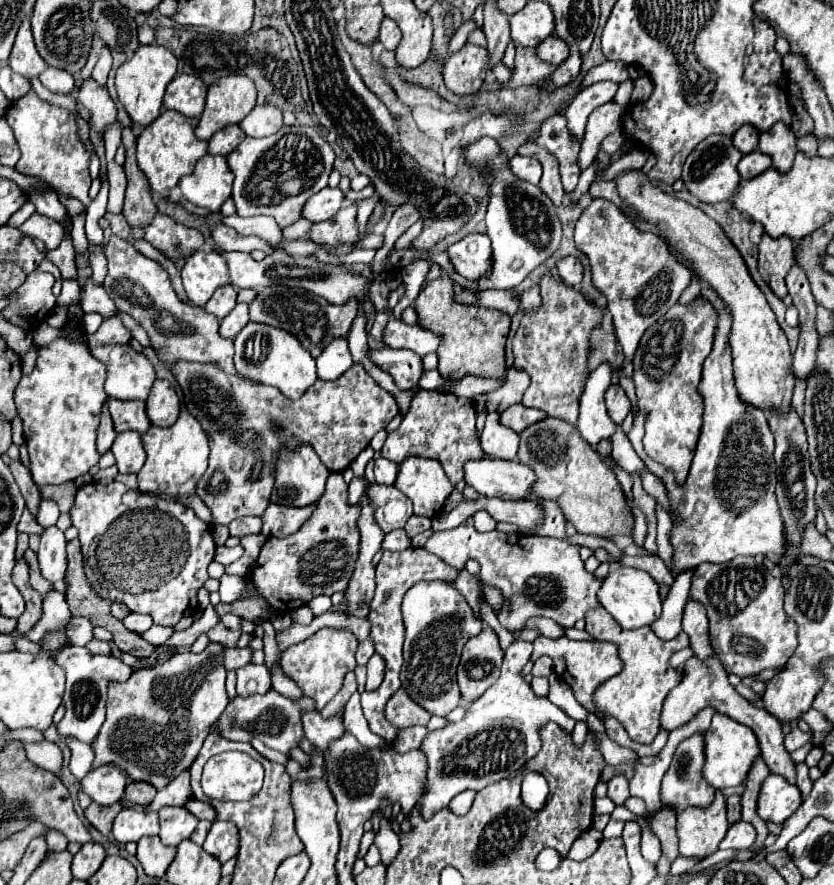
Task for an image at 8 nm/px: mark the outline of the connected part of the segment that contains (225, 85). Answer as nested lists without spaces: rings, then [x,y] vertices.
[[[245,75],[221,77],[207,89],[205,109],[199,117],[195,135],[209,141],[213,133],[231,123],[241,123],[245,115],[255,107],[255,85]]]

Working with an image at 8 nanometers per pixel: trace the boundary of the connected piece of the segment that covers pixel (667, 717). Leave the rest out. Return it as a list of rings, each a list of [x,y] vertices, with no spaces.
[[[695,655],[685,663],[685,671],[683,671],[683,681],[681,685],[677,685],[663,703],[661,709],[661,729],[663,731],[673,731],[685,723],[689,723],[701,709],[705,707],[713,707],[719,713],[729,715],[731,719],[737,719],[739,723],[747,725],[753,729],[755,737],[759,739],[761,745],[761,755],[769,767],[771,773],[785,777],[785,781],[789,781],[791,785],[795,785],[795,765],[789,757],[789,753],[783,747],[783,731],[781,731],[781,723],[775,717],[769,717],[769,713],[765,713],[761,707],[749,703],[745,697],[737,695],[737,691],[731,687],[731,683],[727,681],[727,673],[723,669],[723,665],[715,659],[715,655],[707,661],[699,661]]]

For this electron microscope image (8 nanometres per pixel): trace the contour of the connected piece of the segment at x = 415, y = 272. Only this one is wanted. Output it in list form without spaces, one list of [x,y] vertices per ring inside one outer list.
[[[418,260],[400,270],[402,281],[405,285],[405,293],[393,309],[393,315],[401,318],[401,313],[414,304],[415,298],[421,291],[421,284],[425,282],[431,262]]]

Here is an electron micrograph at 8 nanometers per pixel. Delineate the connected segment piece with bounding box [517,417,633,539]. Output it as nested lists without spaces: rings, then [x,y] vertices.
[[[545,417],[527,427],[519,437],[521,445],[517,459],[537,473],[537,485],[533,491],[543,499],[553,499],[565,513],[565,519],[573,523],[579,533],[613,539],[615,535],[621,535],[621,525],[633,521],[629,513],[623,513],[627,503],[613,469],[591,445],[581,441],[575,425],[557,417]]]

